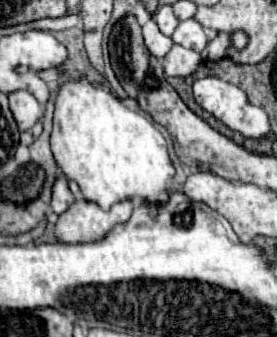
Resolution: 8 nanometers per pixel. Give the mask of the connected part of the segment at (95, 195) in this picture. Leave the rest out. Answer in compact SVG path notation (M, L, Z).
M68 80L60 86L54 102L54 126L50 136L52 154L56 164L62 168L68 180L74 180L80 186L80 192L86 200L96 202L102 210L108 210L112 204L126 198L144 198L152 204L152 212L168 200L170 180L174 176L174 166L170 164L166 140L160 130L150 122L142 112L126 108L112 92L96 86L90 80Z

